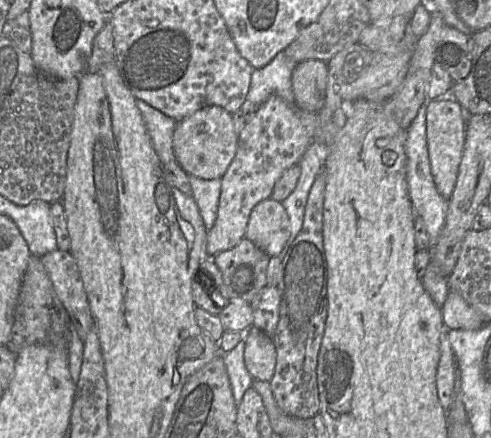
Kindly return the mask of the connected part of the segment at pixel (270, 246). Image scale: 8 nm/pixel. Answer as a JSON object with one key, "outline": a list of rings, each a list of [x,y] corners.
{"outline":[[[271,197],[252,209],[245,238],[268,256],[277,256],[290,235],[290,221],[282,203]]]}

